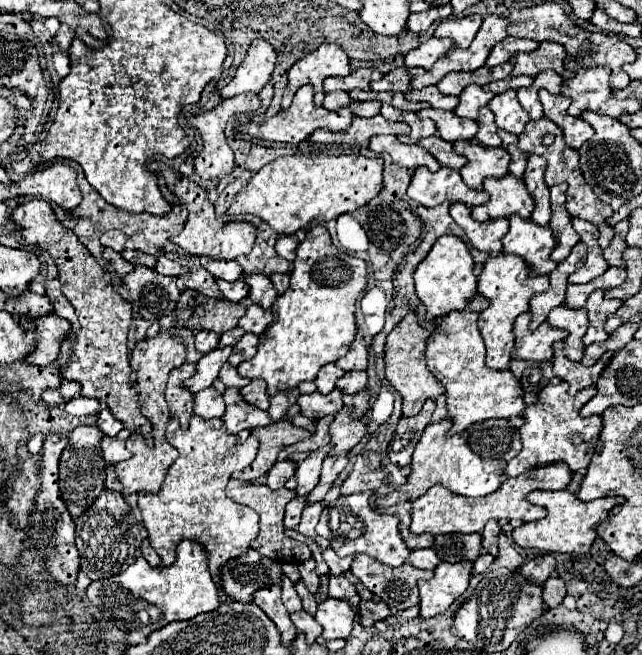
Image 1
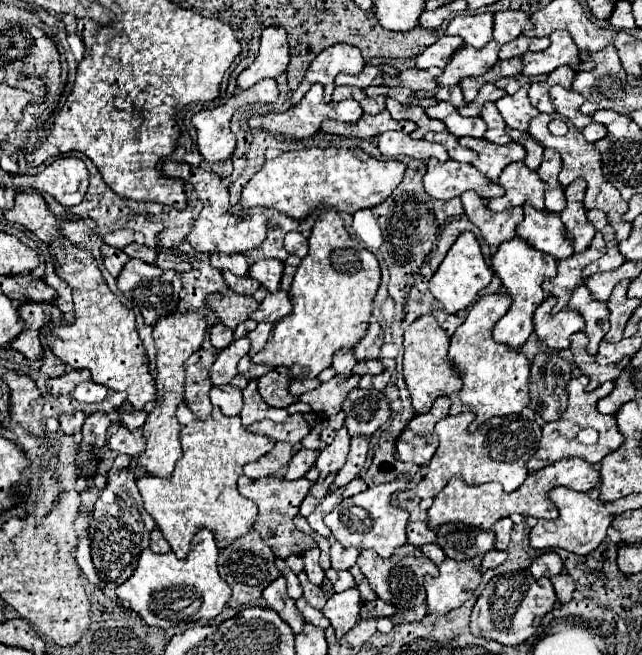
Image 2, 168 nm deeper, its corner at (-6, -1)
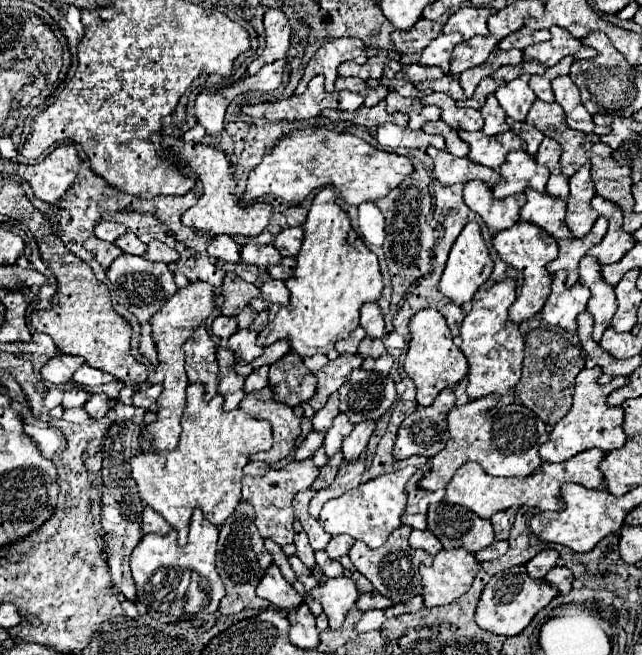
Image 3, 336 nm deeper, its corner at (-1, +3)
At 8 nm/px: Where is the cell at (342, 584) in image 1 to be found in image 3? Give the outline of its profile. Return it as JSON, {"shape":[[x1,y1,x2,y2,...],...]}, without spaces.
{"shape":[[318,550,318,552,316,552,316,564,322,568,322,572,324,572,328,578,336,578,336,576,340,576,340,574,344,572,342,564,340,564,338,560,330,560,324,550]]}

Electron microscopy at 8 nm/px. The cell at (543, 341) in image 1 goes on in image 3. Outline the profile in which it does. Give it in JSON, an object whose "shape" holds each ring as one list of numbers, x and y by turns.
{"shape":[[566,270,554,274,552,294,548,296,542,308,542,320,552,328,576,330,576,316,586,308,590,300,590,290,576,282,574,286,566,286]]}

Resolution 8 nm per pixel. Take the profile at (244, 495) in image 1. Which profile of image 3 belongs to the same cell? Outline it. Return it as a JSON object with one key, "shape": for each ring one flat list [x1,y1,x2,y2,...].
{"shape":[[312,458,302,460,302,462,292,460,280,470,268,468,266,464,250,462,244,470,246,470,246,476,244,476,244,482,242,482,242,500,254,504,254,508,256,508,256,526,258,526,262,538,272,538,280,546,290,544,294,540,292,500,302,488,312,486,312,482,318,478,320,470,312,462]]}

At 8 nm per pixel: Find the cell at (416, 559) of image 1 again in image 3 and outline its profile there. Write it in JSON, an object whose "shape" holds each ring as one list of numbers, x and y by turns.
{"shape":[[412,530,410,546,422,548,422,550,430,552,432,556,442,550,442,544,438,542,438,538,434,538,434,534,430,534,430,530]]}

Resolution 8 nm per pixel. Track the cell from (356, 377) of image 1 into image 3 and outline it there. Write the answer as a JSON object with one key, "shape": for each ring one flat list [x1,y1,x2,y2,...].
{"shape":[[364,338,362,342,360,342,360,346,358,346,358,354,362,354,364,358,366,356,372,356,372,358,378,358,378,356,382,356,386,350,384,350,384,344,382,344,382,340,374,340,374,338]]}

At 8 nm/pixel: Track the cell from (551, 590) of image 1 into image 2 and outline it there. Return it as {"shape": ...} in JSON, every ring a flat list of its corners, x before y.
{"shape":[[557,574,551,578,553,582,553,588,555,588,555,594,557,594,557,600,561,604,569,602,573,598,573,590,575,590,575,582,569,574]]}

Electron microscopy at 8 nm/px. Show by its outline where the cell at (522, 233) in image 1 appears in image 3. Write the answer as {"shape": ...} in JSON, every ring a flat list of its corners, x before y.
{"shape":[[526,190,526,196,528,196,528,202,520,210,522,220,528,220,528,222,544,228,556,240,572,238,570,228,564,222,566,200,554,198,550,194,538,194,536,190]]}

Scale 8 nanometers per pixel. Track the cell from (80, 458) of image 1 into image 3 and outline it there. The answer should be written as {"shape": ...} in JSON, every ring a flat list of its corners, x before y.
{"shape":[[92,394,86,404,84,404,86,412,92,416,92,418,104,418,110,410,110,398,106,394]]}

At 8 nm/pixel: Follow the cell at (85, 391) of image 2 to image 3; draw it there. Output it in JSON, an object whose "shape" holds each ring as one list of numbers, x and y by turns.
{"shape":[[84,364,84,366,80,366,80,370,74,374,72,380,74,380,76,384,80,384,80,386,98,386,98,384,102,384,102,372,100,372,98,368,92,368,92,366]]}

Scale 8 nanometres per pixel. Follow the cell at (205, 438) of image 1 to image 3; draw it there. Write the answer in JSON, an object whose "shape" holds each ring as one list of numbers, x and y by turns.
{"shape":[[202,384,188,386,188,406,182,416,180,442,172,452,158,454,156,450,134,450,130,458,132,476,138,484,138,492,144,504,162,514,178,532,178,544,186,544,188,524,194,508,202,508,204,516,214,526,220,526,240,502,242,470,248,464,248,456,268,450,272,446,272,426,266,420,258,420,244,410,226,412,222,408,222,396,216,394,210,402,204,400]]}

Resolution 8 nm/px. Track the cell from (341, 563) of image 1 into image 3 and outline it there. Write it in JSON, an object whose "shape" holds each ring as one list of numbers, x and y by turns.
{"shape":[[332,536,332,540,326,546,326,552,328,552,328,556,332,560,338,560,340,556,348,554,348,550,350,550,352,544,354,544,354,540,350,536]]}

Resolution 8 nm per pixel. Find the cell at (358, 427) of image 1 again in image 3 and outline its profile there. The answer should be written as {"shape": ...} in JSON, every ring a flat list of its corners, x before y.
{"shape":[[356,368,350,380,338,390,340,412,348,414,352,424,368,418,378,420,396,400,396,386,388,374]]}

